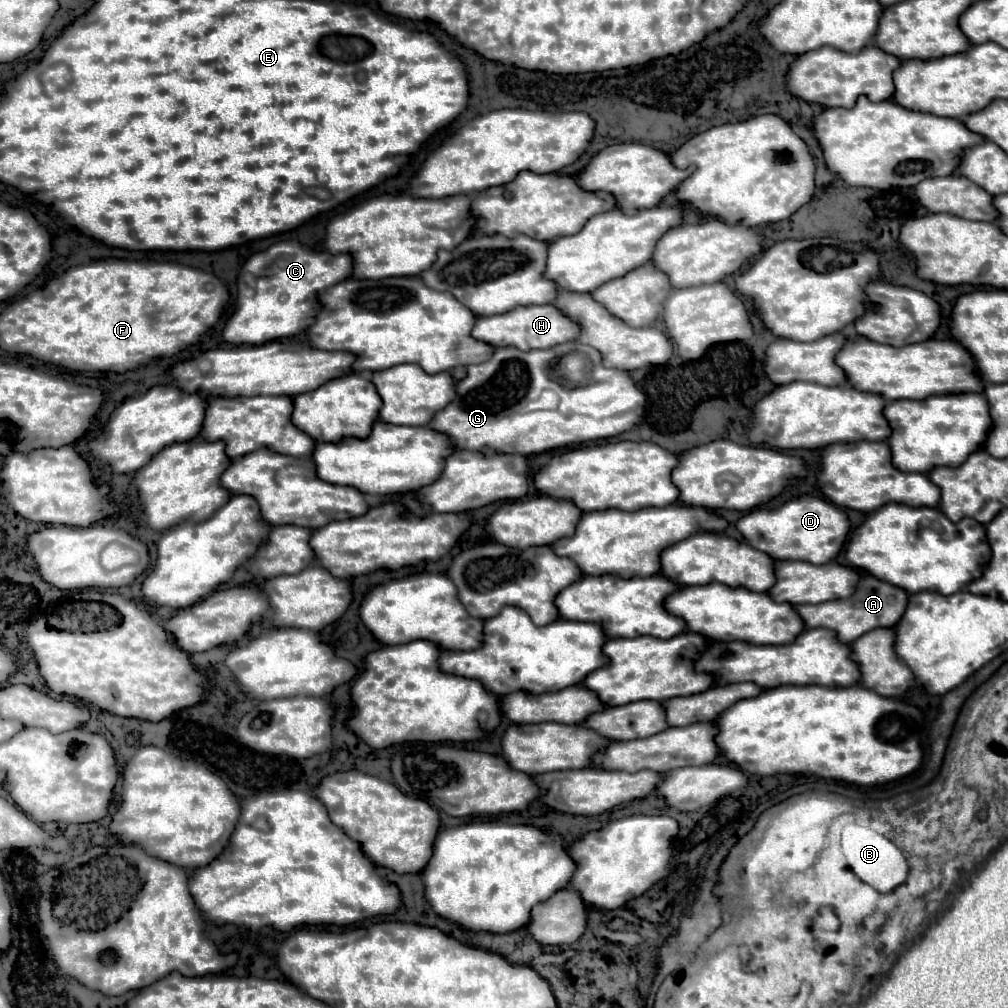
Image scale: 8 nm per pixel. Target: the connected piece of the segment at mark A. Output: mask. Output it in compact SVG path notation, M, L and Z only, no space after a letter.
M863 575L851 597L827 601L823 605L797 605L795 611L803 619L805 629L815 629L815 627L831 629L837 633L839 643L849 645L857 637L865 635L877 627L893 627L901 619L905 607L907 607L907 591L905 589L899 589L885 581L879 581L873 575Z

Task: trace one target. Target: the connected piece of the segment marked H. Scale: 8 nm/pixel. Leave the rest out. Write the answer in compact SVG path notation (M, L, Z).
M529 305L529 307L519 307L519 309L513 309L511 313L503 313L495 317L479 317L475 321L471 337L491 347L515 347L515 349L531 351L531 349L551 349L555 345L573 341L577 333L579 333L577 325L571 323L553 305Z

